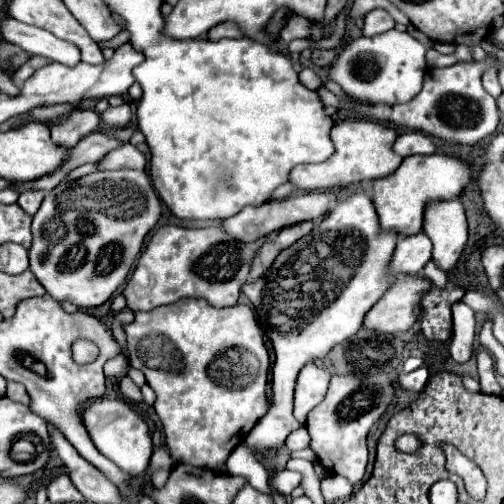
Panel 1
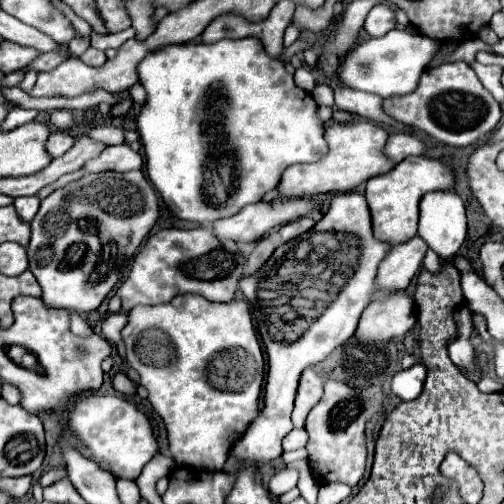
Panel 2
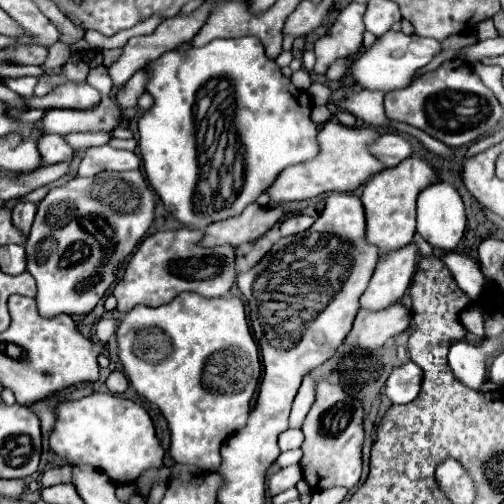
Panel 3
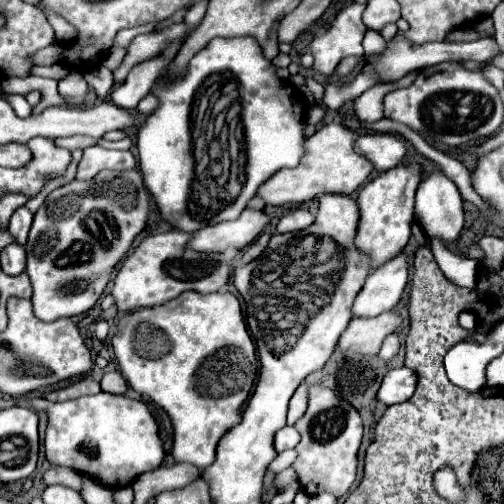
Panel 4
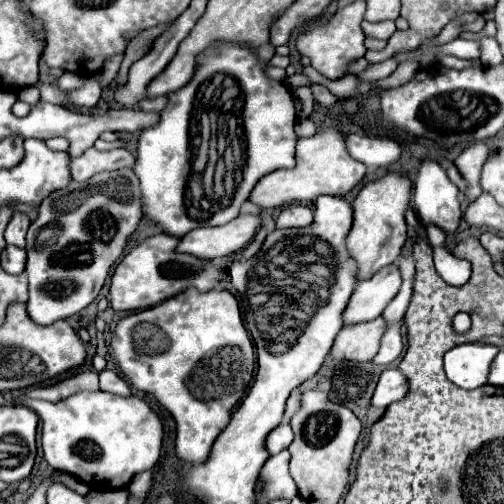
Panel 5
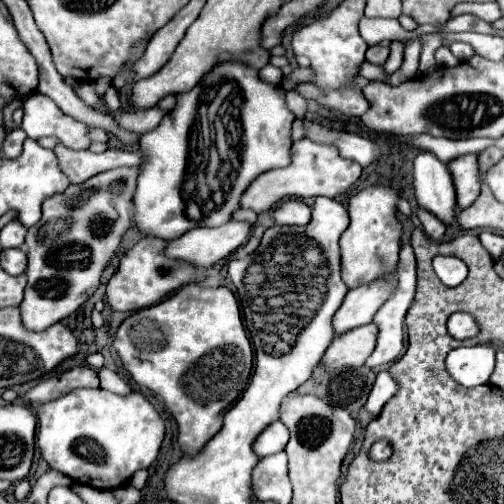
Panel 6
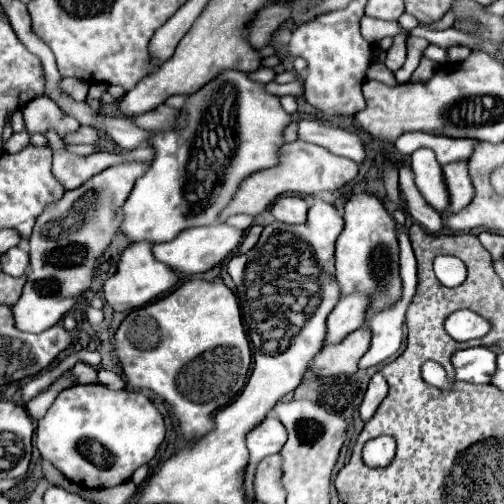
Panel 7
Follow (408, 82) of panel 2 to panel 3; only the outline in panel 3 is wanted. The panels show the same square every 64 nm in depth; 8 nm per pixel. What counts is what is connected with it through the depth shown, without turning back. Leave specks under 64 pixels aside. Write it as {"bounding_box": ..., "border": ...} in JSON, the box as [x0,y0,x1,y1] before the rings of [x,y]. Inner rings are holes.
{"bounding_box":[350,32,442,90],"border":[[[386,32],[370,50],[362,50],[354,56],[350,64],[350,74],[354,82],[360,82],[368,90],[400,90],[406,88],[418,68],[424,68],[432,58],[436,58],[442,52],[442,46],[438,40],[432,38],[418,38],[418,36],[406,36],[402,32]]]}

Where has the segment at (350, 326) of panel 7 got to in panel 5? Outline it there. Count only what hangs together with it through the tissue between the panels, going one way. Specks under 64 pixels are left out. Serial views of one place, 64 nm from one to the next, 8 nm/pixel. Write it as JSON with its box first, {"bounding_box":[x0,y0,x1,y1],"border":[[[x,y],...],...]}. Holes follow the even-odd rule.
{"bounding_box":[342,264,402,326],"border":[[[396,264],[382,268],[370,280],[358,282],[342,314],[344,326],[370,322],[378,318],[380,312],[388,306],[388,302],[396,296],[400,284],[402,284],[402,278]]]}

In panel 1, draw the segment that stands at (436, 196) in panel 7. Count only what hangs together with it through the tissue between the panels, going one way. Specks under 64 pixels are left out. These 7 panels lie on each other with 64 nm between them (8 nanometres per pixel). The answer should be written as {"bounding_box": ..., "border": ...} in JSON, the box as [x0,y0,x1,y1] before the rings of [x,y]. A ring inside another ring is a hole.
{"bounding_box":[422,198,468,274],"border":[[[460,198],[430,200],[424,210],[422,230],[432,240],[434,262],[450,274],[468,240],[466,214]]]}

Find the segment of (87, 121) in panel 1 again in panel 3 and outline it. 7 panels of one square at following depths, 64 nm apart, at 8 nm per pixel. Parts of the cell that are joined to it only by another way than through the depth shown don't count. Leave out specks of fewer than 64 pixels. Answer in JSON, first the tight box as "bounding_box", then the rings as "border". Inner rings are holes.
{"bounding_box":[38,134,74,166],"border":[[[44,134],[38,138],[38,152],[42,158],[42,166],[70,162],[74,154],[74,150],[64,142],[62,136],[52,136],[52,134]]]}

